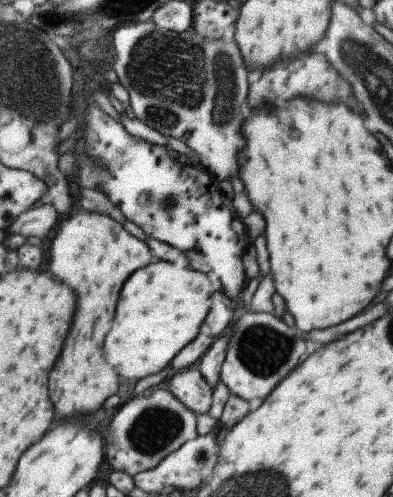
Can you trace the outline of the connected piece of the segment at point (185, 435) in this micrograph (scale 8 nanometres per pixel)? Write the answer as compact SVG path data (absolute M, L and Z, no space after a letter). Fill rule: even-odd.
M159 388L150 396L135 396L118 410L102 434L106 459L116 471L124 471L132 476L155 469L166 456L198 436L196 417L197 414L186 408L168 388Z

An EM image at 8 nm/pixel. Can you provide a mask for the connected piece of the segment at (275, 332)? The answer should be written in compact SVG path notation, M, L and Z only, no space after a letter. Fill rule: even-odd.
M268 312L245 313L231 330L220 378L231 394L242 400L267 397L306 355L305 334L289 318L276 317Z

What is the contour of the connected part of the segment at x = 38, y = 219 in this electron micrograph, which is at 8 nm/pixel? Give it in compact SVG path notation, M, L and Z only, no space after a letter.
M52 204L36 206L14 220L14 224L9 226L10 234L20 234L26 239L30 236L43 239L56 226L58 218L60 214Z

